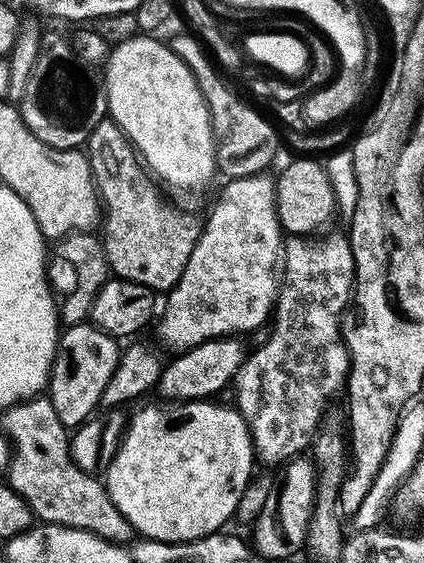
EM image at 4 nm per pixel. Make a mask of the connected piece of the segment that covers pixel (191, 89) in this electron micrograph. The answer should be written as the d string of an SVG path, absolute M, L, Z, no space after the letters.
M141 36L111 46L102 69L108 113L161 186L169 185L182 193L204 189L216 173L218 160L218 141L213 136L207 100L190 67L173 49L155 41L155 36Z

